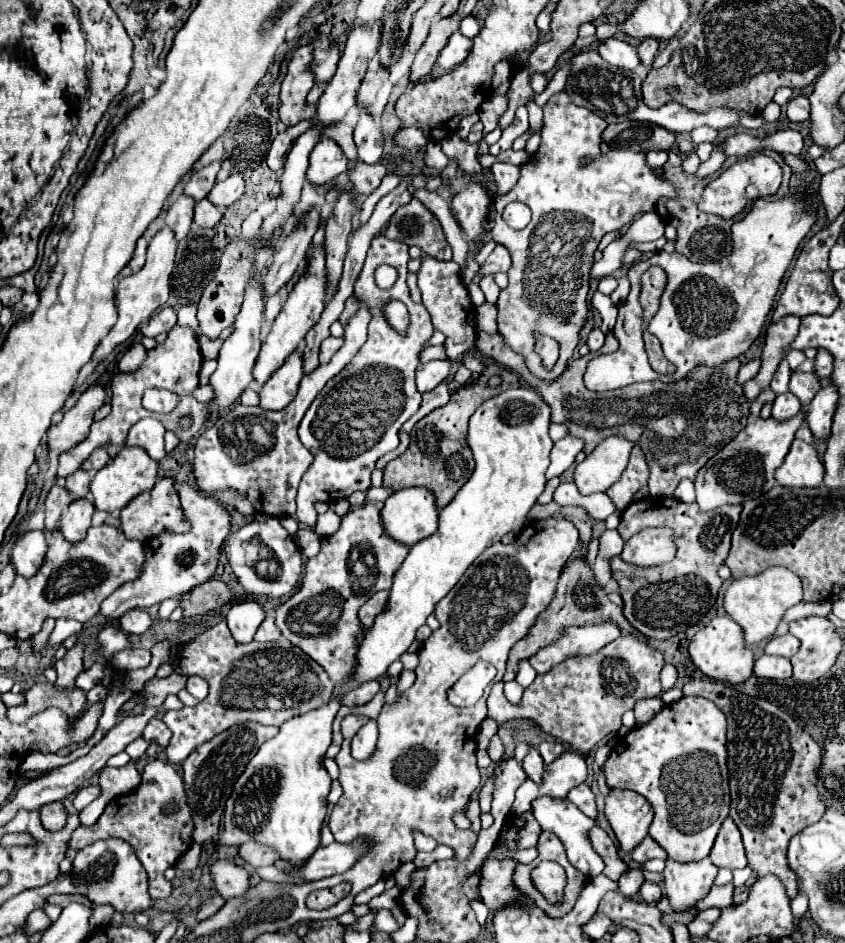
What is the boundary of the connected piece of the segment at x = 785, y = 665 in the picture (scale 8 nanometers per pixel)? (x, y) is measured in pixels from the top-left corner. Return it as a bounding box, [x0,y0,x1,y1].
[755,654,791,680]

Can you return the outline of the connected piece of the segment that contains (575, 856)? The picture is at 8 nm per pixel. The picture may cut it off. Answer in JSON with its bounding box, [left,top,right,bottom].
[533,796,603,878]

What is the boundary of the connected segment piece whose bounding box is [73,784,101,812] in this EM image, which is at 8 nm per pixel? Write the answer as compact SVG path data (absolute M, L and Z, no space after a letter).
M89 784L89 786L83 786L83 788L79 788L77 792L75 792L75 800L73 800L73 806L75 806L75 810L83 810L87 804L91 804L95 798L97 798L97 794L99 794L101 790L99 790L99 786L97 784Z

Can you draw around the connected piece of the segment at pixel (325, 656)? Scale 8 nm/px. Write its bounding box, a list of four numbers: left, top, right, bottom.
[277,502,409,687]

